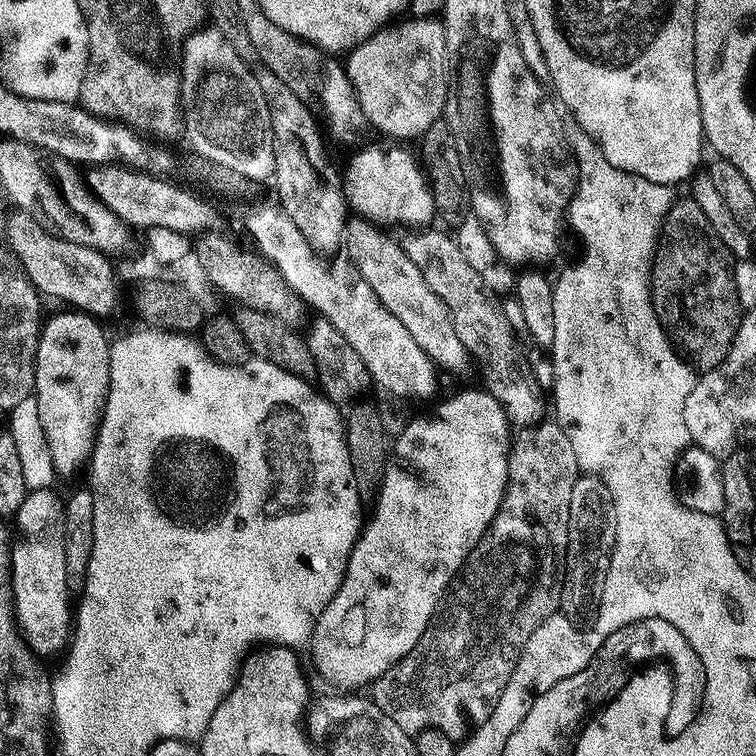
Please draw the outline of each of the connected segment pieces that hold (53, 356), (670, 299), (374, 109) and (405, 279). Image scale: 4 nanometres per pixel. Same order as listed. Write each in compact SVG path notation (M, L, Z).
M79 310L60 311L64 312L47 317L40 330L34 389L38 422L42 422L57 477L72 476L91 461L110 382L110 336L100 329L101 321Z
M699 214L693 216L693 220L688 216L684 216L681 220L669 219L667 223L665 223L662 229L662 251L655 257L654 271L650 277L650 287L652 289L652 305L656 311L656 317L660 319L664 333L668 335L676 351L680 353L681 357L683 357L693 369L707 370L709 368L717 368L726 358L726 354L732 345L732 339L735 338L736 331L740 329L742 309L736 297L736 287L734 286L734 257L732 251L713 234L711 226L708 225L704 216Z
M436 18L409 19L381 28L377 35L369 36L346 56L346 75L356 92L360 109L364 111L365 121L392 136L388 138L396 142L408 142L411 136L423 137L424 131L443 117L444 104L448 101L450 57L444 41L443 23Z
M352 218L352 221L343 225L343 243L352 248L356 248L356 268L360 271L363 283L369 292L380 301L381 307L385 308L426 350L426 354L431 358L433 364L444 368L448 372L464 372L470 365L468 352L462 346L458 334L452 325L452 318L448 315L448 309L444 303L436 297L430 289L428 283L424 281L424 276L420 273L420 267L414 262L410 262L403 247L399 243L391 244L388 241L387 231L381 230L375 223L363 218Z

